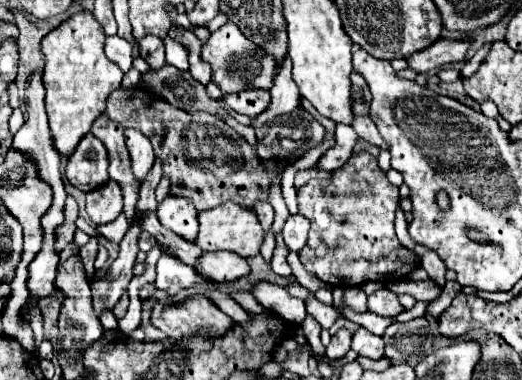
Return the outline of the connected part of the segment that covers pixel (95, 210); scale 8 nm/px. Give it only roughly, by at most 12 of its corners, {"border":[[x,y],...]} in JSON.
{"border":[[110,181],[86,193],[86,211],[96,225],[122,213],[122,189]]}

